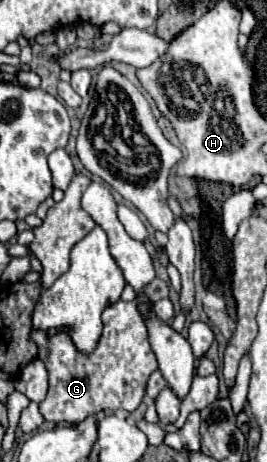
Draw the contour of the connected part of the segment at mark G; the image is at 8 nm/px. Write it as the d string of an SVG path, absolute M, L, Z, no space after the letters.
M140 298L132 302L118 300L110 304L104 314L104 332L92 356L80 354L66 332L50 338L50 354L46 358L46 370L50 376L48 396L40 404L40 412L48 422L82 422L90 414L100 412L134 412L144 396L148 376L158 368L156 356L148 344L148 332L138 312Z

